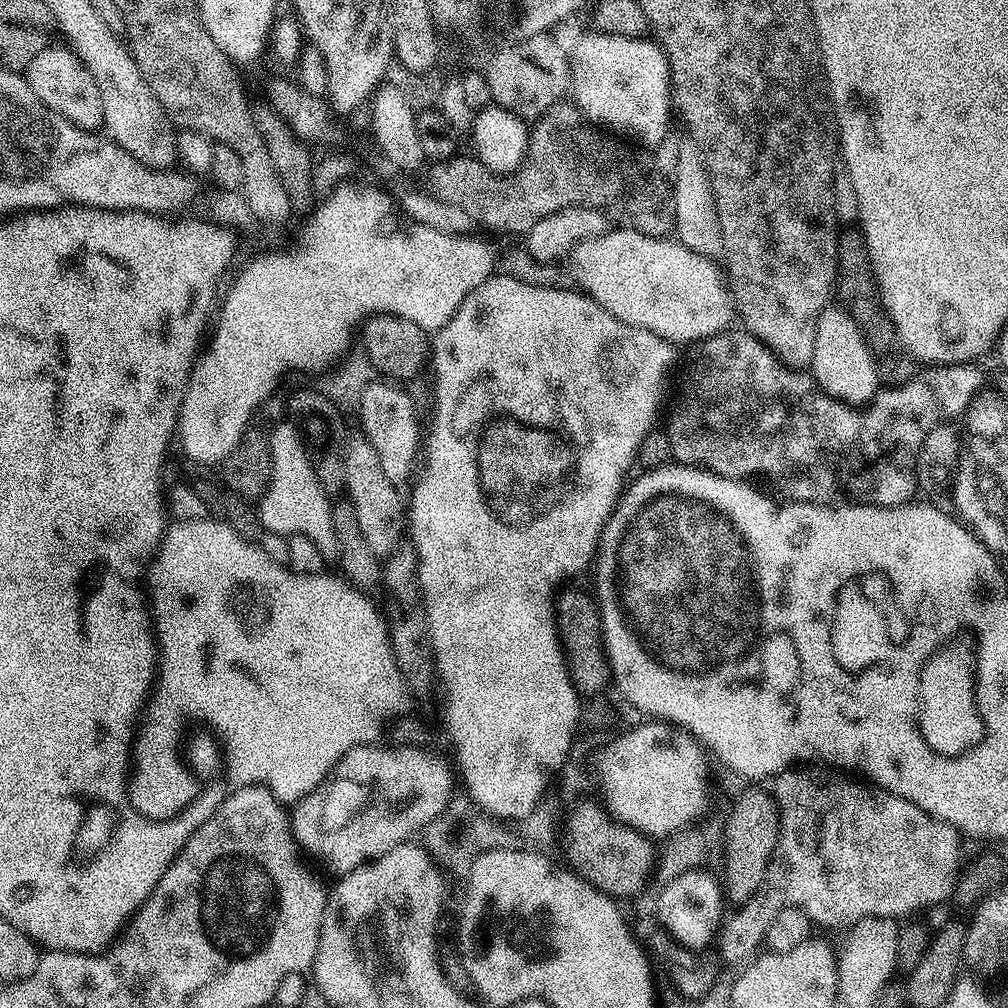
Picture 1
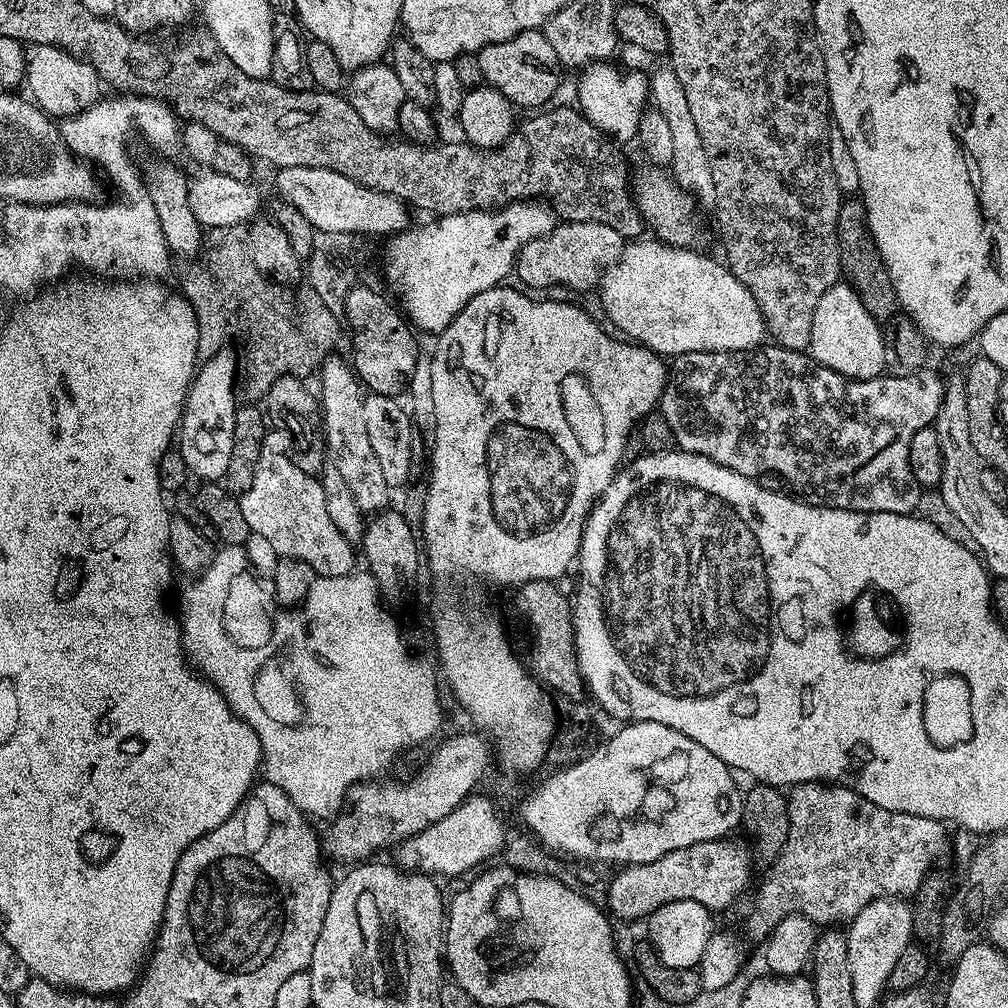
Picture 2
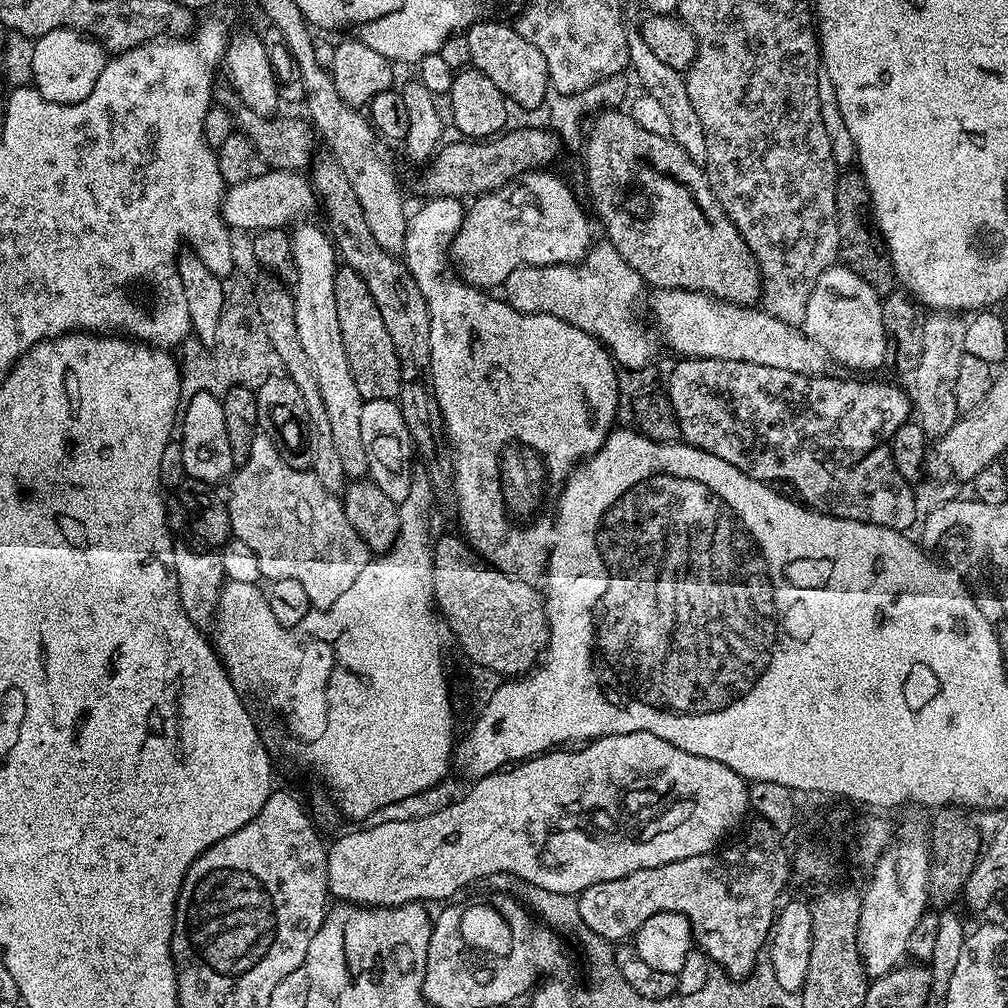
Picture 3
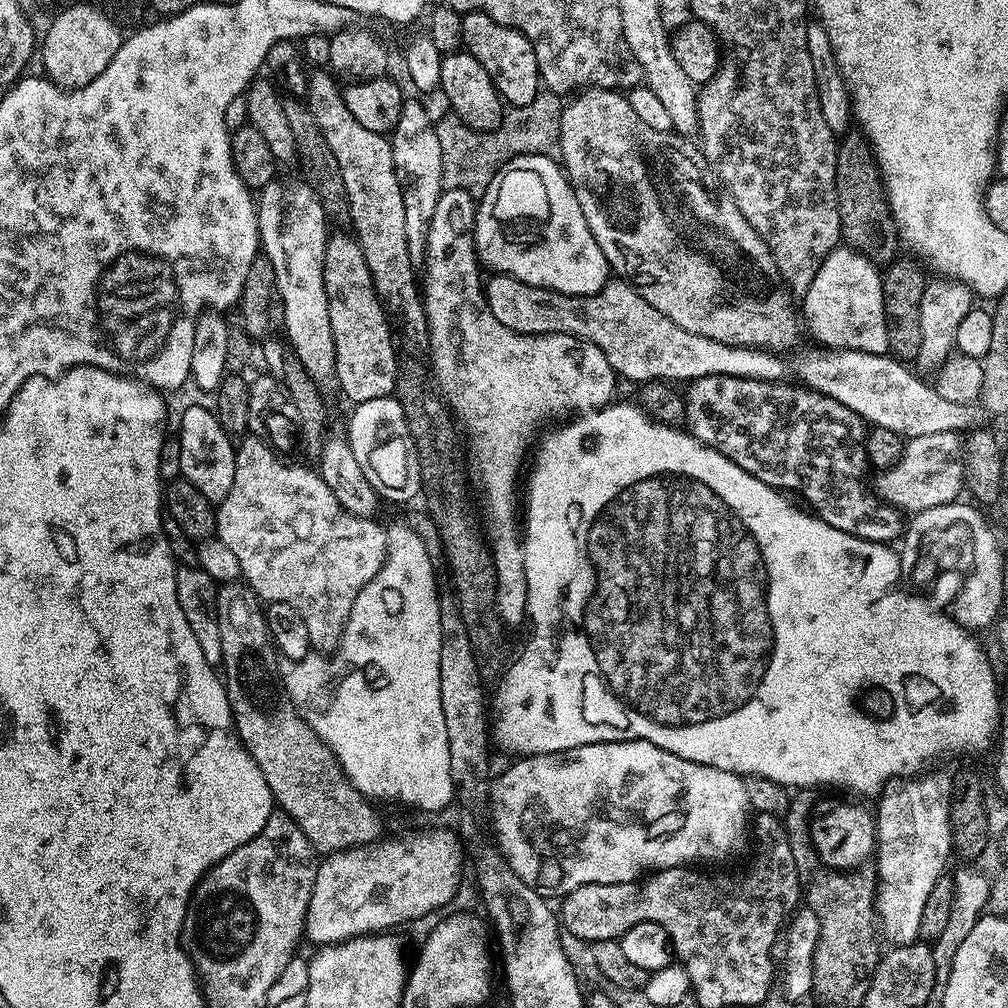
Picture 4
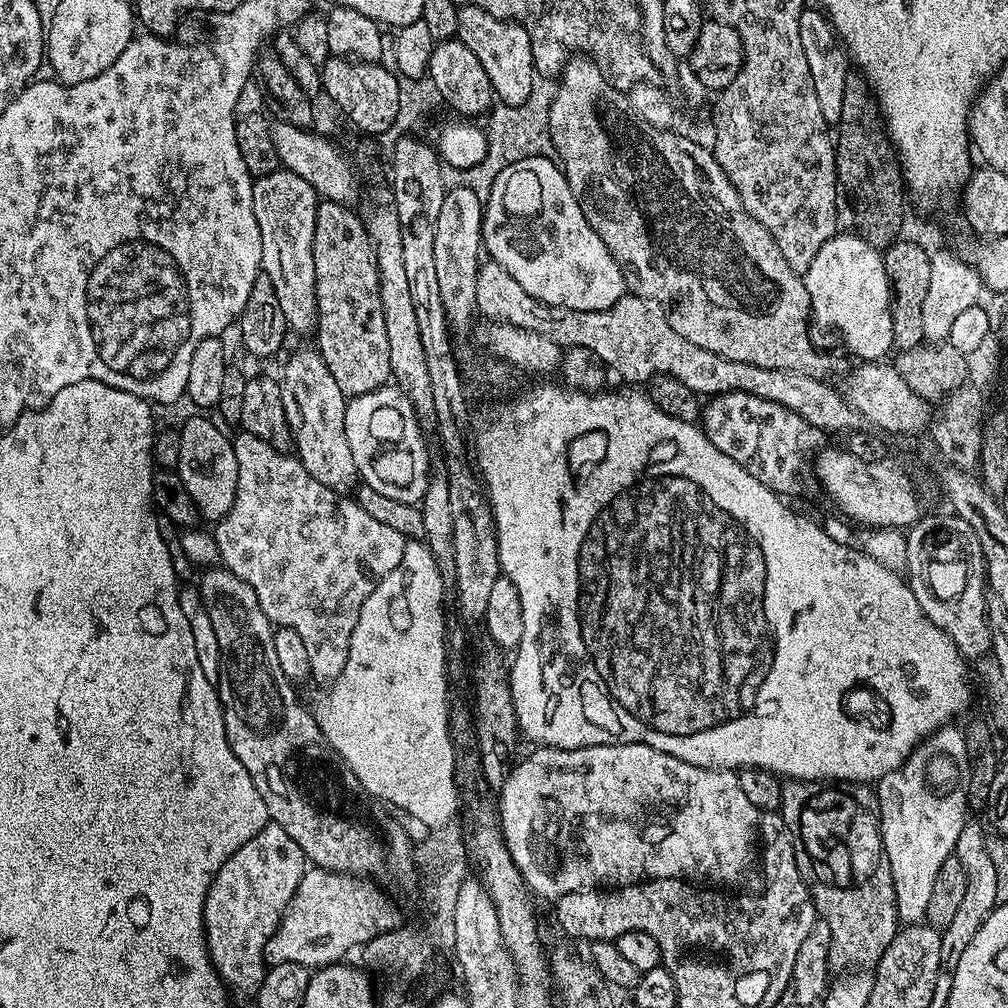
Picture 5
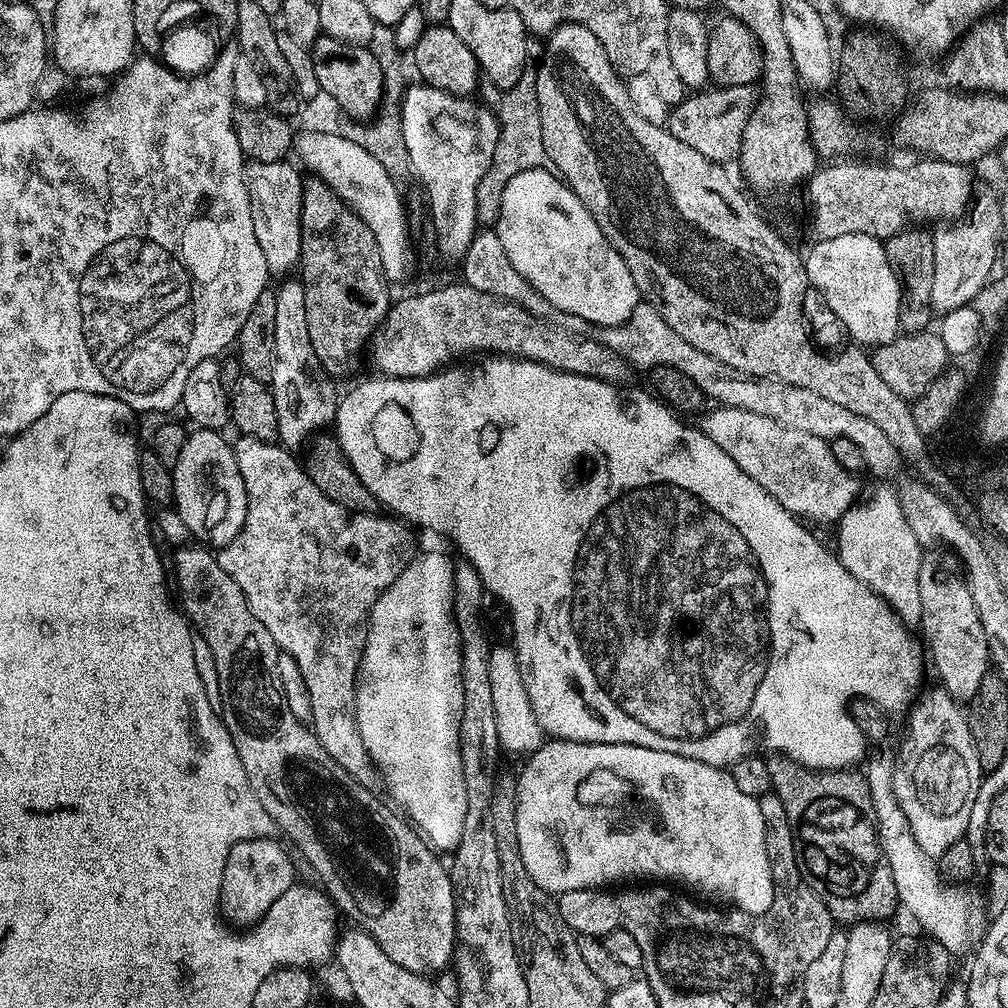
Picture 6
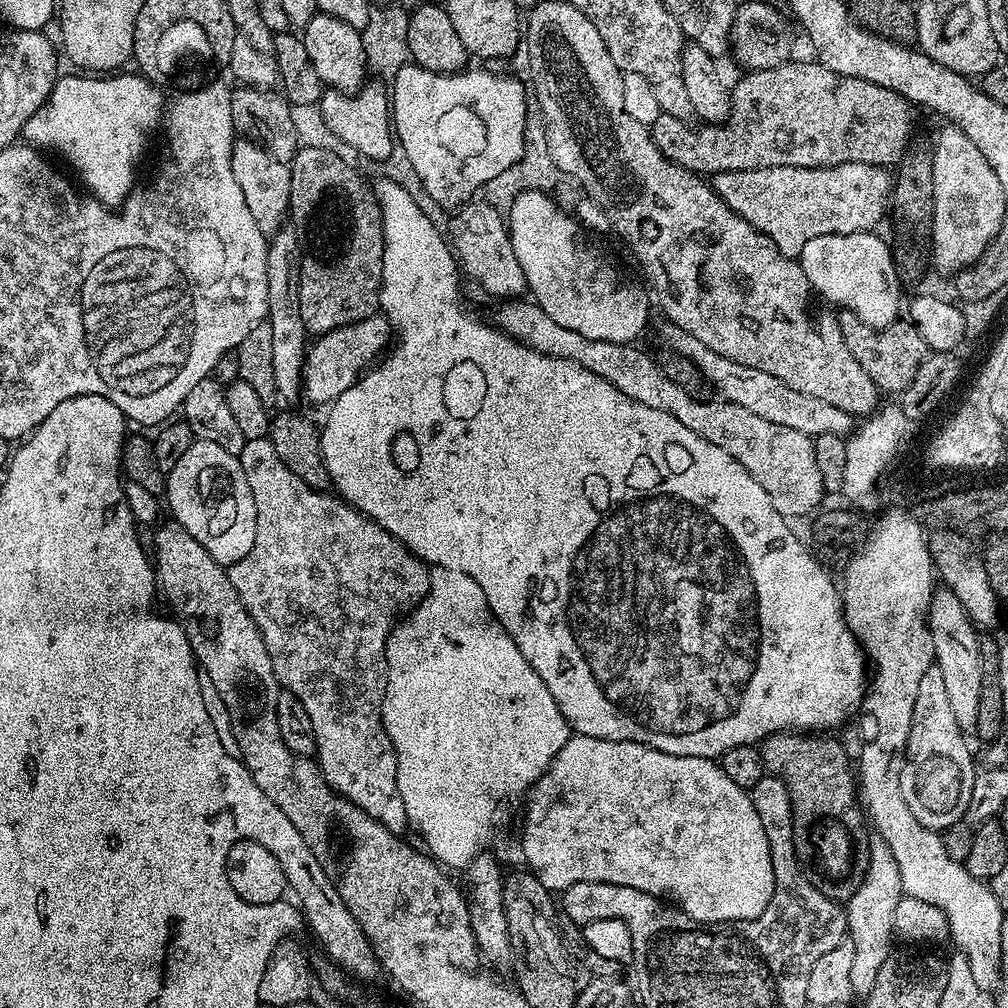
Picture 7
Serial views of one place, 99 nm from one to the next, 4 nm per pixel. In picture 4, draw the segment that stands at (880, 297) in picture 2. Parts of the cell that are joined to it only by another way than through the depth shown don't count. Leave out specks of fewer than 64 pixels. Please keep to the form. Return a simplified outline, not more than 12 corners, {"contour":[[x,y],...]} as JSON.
{"contour":[[867,136],[836,146],[840,238],[888,266],[902,241]]}

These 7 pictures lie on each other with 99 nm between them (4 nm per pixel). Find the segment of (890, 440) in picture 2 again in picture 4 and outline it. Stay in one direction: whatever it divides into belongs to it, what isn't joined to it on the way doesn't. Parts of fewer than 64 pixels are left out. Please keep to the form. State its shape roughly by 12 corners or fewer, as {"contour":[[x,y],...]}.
{"contour":[[748,376],[687,385],[687,431],[831,528],[899,541],[866,421]]}

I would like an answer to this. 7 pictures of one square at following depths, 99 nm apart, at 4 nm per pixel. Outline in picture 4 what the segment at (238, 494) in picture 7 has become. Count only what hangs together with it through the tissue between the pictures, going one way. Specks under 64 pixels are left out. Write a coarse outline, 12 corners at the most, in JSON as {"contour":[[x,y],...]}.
{"contour":[[211,407],[180,416],[180,476],[219,502],[236,449]]}

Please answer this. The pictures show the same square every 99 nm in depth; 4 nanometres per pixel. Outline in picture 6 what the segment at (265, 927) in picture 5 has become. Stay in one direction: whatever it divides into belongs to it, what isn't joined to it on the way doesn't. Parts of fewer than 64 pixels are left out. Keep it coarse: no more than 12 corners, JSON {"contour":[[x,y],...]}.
{"contour":[[276,838],[230,850],[220,891],[233,925],[259,925],[292,888]]}

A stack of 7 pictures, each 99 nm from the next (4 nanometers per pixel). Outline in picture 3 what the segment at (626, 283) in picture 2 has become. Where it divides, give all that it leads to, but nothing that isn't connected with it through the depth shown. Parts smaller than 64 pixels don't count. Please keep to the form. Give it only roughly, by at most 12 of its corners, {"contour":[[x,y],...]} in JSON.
{"contour":[[690,288],[651,294],[677,357],[822,376],[799,327]]}

